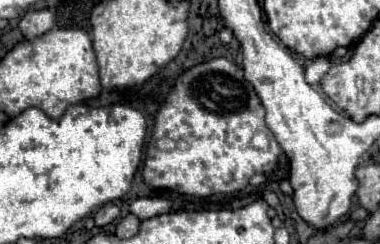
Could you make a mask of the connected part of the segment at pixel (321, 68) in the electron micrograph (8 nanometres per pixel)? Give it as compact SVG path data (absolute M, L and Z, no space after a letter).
M316 58L316 60L306 68L306 82L308 82L308 84L320 82L320 78L328 72L328 68L330 68L328 58Z

